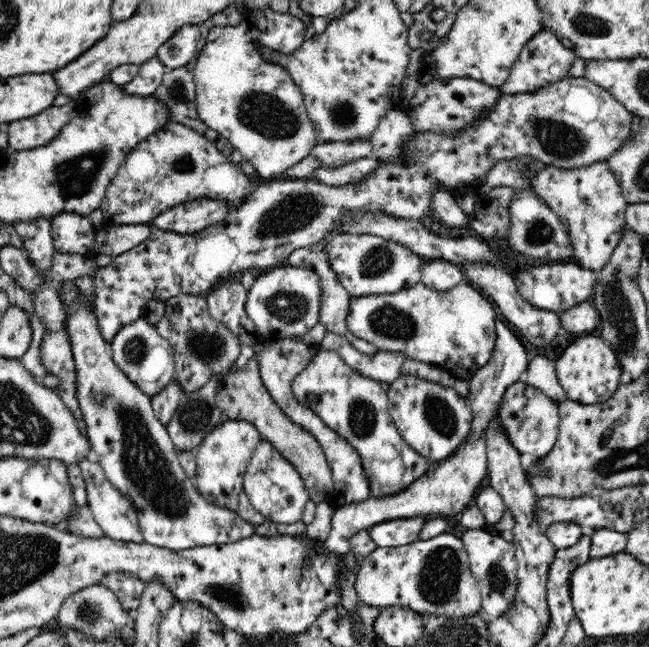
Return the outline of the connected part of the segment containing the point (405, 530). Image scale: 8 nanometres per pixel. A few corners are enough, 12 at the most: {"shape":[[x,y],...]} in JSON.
{"shape":[[424,516],[387,520],[366,531],[380,548],[419,539]]}

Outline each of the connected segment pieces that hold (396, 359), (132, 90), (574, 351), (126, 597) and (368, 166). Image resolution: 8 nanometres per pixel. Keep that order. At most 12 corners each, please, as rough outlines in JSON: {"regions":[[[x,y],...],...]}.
{"regions":[[[325,334],[318,347],[335,350],[358,374],[389,385],[410,359],[401,352],[364,354],[346,338]],[[158,57],[140,65],[124,93],[150,97],[162,83],[164,65]],[[601,337],[571,340],[555,361],[568,400],[596,405],[625,378]],[[125,572],[100,582],[127,609],[138,610],[145,582]],[[356,158],[336,168],[316,168],[324,184],[344,186],[364,178],[378,158]]]}

